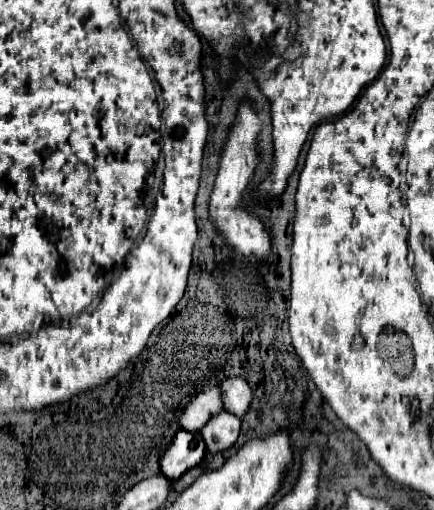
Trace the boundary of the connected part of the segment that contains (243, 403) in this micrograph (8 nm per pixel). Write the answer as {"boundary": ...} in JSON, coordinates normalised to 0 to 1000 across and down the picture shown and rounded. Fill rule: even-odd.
{"boundary":[[[530,739],[507,759],[516,759],[516,802],[562,818],[585,782],[585,759],[562,739]]]}

